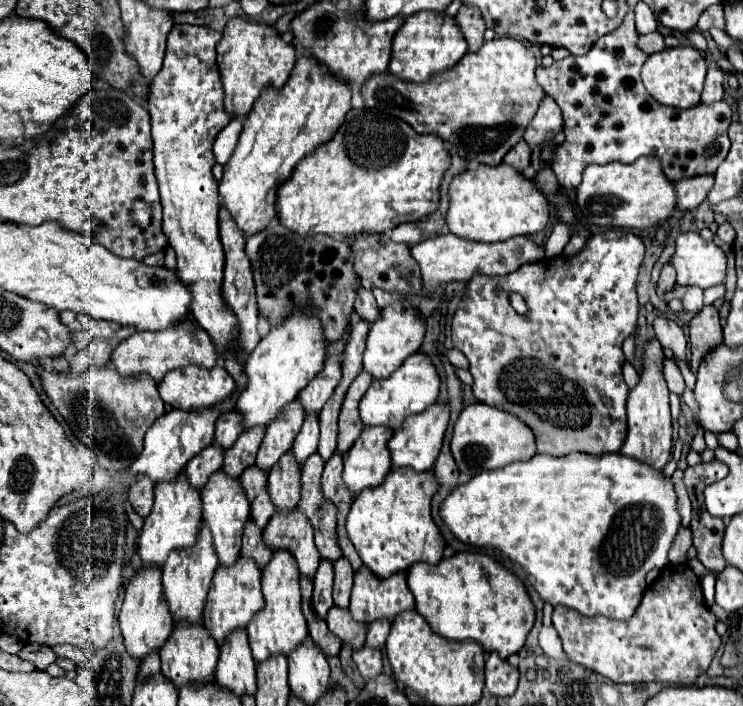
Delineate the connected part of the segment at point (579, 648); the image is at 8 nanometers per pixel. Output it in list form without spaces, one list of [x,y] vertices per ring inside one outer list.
[[[668,564],[662,568],[630,620],[612,620],[606,616],[588,618],[566,606],[556,606],[552,622],[566,656],[612,682],[668,682],[692,686],[698,674],[708,670],[722,644],[714,630],[718,618],[704,604],[700,580],[688,564]]]

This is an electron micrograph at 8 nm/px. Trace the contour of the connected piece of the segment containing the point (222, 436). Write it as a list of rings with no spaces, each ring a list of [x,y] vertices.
[[[228,410],[222,412],[216,420],[216,432],[214,432],[214,442],[216,446],[220,446],[222,450],[228,450],[236,438],[240,436],[240,432],[244,432],[244,428],[240,426],[240,416],[236,410]]]

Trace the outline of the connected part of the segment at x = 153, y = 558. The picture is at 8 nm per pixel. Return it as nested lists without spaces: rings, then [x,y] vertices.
[[[178,476],[172,482],[160,482],[154,490],[154,506],[150,516],[144,520],[144,528],[138,536],[138,554],[144,568],[162,568],[172,550],[192,548],[198,540],[198,530],[202,522],[202,506],[200,494],[194,492],[186,482],[186,476]]]

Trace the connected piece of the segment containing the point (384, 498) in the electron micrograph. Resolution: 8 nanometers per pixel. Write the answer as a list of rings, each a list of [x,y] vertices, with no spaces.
[[[396,468],[396,470],[390,470],[390,474],[384,478],[384,482],[380,486],[366,488],[354,498],[350,514],[346,518],[346,532],[348,532],[348,538],[354,544],[356,552],[360,554],[364,566],[370,568],[370,572],[374,576],[390,578],[396,572],[408,570],[416,562],[438,564],[442,560],[444,538],[430,516],[430,500],[436,490],[438,490],[438,484],[432,474],[428,474],[428,472],[418,474],[418,472],[412,472],[410,468]]]

